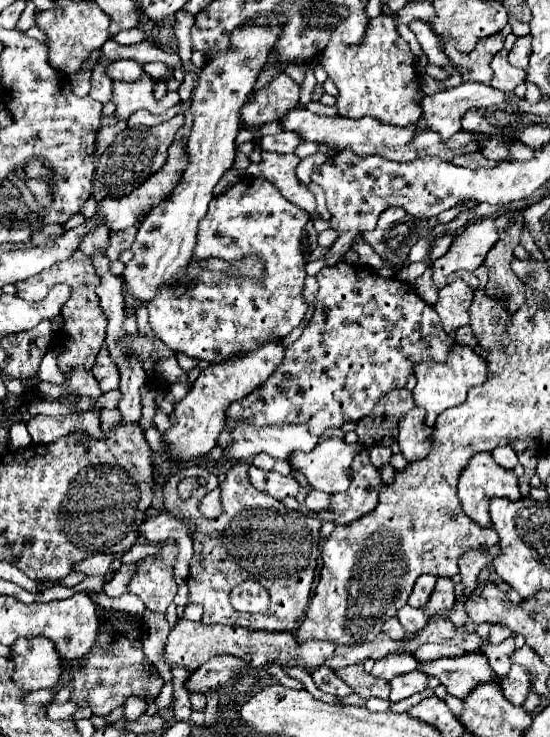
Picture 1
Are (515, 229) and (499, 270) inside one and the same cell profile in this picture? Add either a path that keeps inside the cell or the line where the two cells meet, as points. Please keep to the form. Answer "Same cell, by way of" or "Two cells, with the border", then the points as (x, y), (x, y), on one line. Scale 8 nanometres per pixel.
Same cell, by way of (507, 250)

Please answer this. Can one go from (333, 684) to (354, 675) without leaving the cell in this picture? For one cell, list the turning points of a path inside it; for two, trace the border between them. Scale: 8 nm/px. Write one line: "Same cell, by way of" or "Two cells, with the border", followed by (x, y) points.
Two cells, with the border (334, 671), (336, 675), (339, 675), (342, 678), (342, 681), (345, 681), (354, 690), (354, 693)

